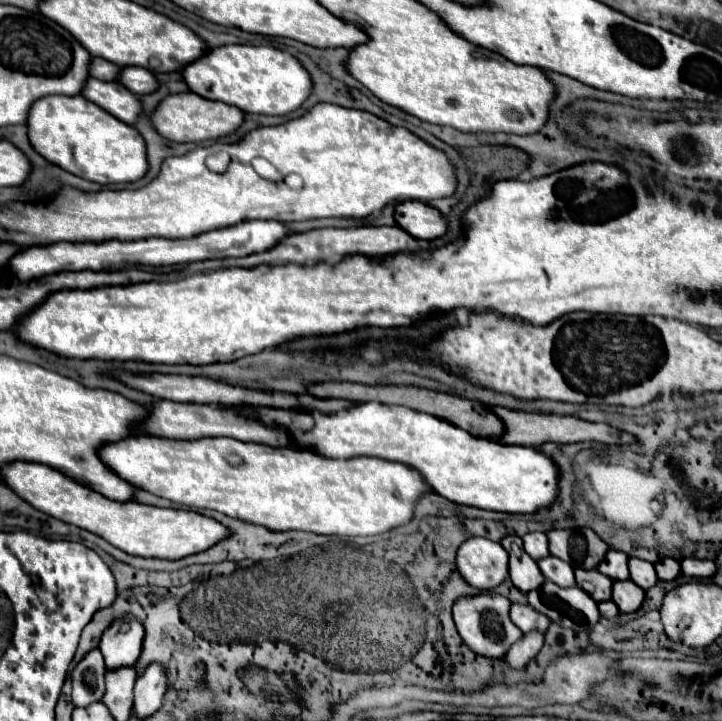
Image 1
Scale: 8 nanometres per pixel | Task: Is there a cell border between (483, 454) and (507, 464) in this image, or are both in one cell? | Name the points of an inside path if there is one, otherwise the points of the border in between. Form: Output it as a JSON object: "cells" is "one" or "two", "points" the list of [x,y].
{"cells":"one","points":[[493,464]]}

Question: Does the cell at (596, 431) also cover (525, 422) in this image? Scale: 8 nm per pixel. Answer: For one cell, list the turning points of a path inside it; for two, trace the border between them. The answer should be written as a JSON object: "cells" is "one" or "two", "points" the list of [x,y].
{"cells":"one","points":[[560,430]]}

